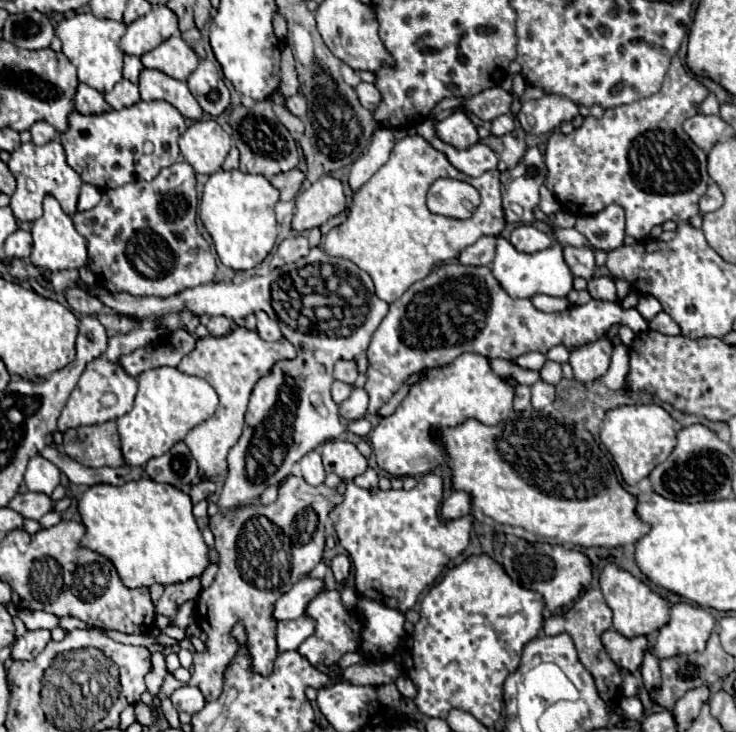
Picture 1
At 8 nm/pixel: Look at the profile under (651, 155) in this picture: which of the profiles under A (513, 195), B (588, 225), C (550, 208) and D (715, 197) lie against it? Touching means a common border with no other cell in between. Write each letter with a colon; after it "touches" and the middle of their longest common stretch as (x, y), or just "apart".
A: touches (546, 168)
B: touches (605, 209)
C: touches (554, 195)
D: touches (702, 195)

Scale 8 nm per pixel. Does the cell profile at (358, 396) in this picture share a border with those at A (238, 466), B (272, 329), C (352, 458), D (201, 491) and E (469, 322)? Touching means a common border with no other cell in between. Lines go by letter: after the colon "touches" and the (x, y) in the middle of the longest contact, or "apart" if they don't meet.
A: touches (339, 413)
B: apart
C: apart
D: apart
E: touches (368, 400)

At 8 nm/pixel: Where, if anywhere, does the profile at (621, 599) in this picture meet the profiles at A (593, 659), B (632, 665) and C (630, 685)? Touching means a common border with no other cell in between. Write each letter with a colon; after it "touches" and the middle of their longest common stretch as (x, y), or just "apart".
A: touches (606, 605)
B: touches (626, 635)
C: apart

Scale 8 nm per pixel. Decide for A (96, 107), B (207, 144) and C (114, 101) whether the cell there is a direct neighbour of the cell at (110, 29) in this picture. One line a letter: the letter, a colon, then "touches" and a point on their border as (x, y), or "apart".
A: touches (91, 87)
B: apart
C: touches (113, 87)

